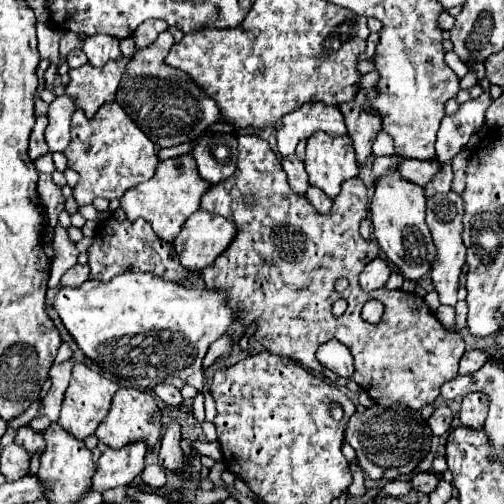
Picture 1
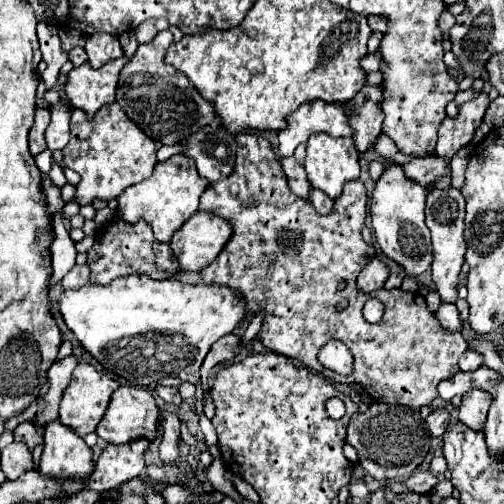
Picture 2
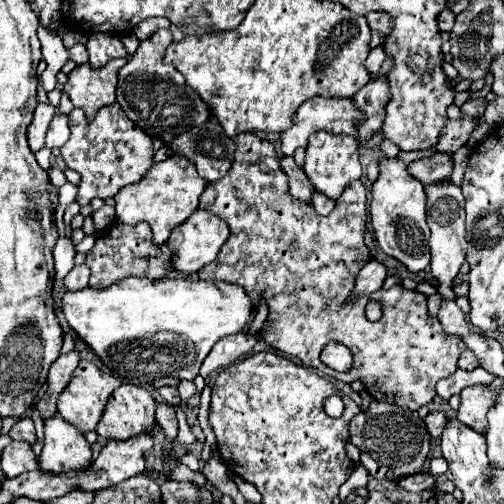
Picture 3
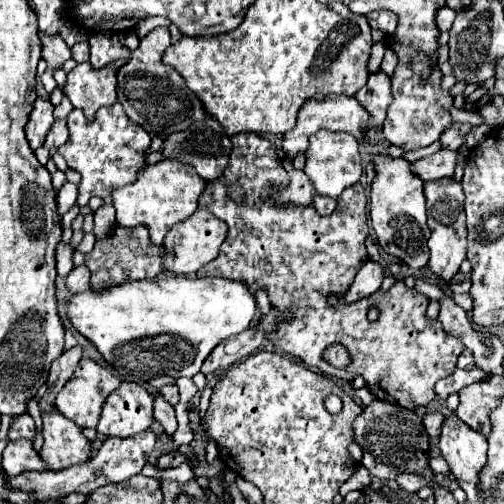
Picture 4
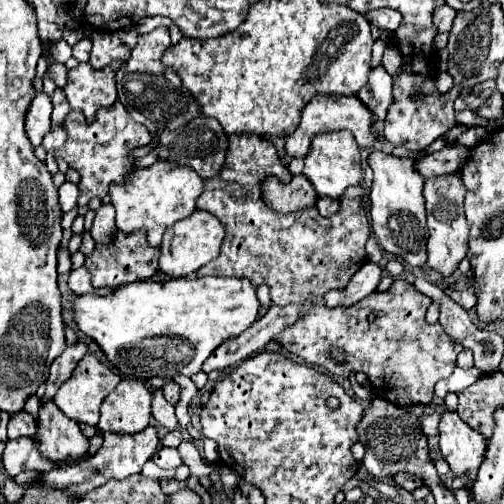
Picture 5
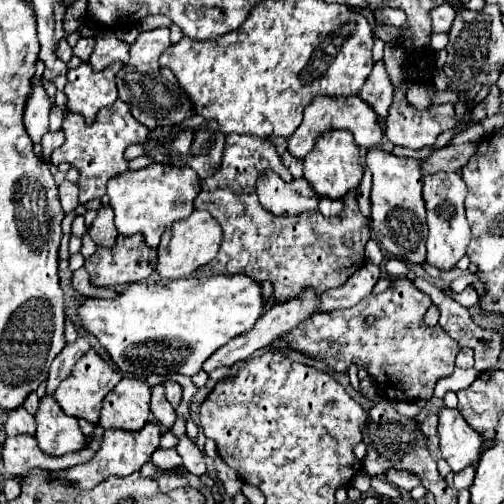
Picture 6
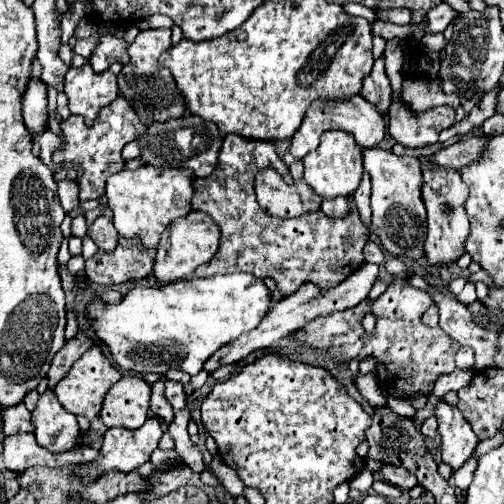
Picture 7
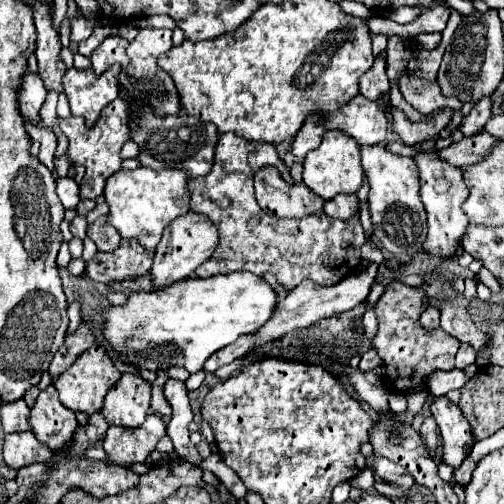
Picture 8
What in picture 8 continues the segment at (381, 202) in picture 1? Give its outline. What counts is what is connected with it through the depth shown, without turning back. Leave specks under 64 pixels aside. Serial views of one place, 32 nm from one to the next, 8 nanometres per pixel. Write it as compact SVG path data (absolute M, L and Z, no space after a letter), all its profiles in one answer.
M362 146L362 168L370 180L370 214L374 236L390 254L414 256L426 236L426 210L420 200L418 168L414 158L402 158L384 146Z

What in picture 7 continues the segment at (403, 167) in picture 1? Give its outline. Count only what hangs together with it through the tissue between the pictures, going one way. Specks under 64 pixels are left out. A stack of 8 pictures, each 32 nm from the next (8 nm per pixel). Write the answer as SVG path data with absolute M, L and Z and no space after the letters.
M480 136L480 138L470 138L446 148L440 148L436 154L432 154L432 164L434 166L442 166L442 168L452 168L452 170L460 170L462 166L470 164L472 160L476 160L476 156L480 156L480 152L484 150L488 142L488 136Z

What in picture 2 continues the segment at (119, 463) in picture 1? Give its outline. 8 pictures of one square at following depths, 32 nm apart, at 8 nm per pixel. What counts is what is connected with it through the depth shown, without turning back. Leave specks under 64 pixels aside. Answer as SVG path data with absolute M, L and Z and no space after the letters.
M132 440L122 446L108 444L94 466L92 476L86 480L88 482L86 488L104 492L118 488L120 484L132 478L142 476L146 468L144 454L148 448L150 448L148 440Z

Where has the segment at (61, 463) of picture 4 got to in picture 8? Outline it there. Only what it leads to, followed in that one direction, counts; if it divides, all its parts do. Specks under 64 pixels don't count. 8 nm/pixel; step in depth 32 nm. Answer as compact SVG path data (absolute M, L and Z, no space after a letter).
M48 386L44 392L40 392L34 408L30 410L30 426L34 436L56 452L72 442L78 422L74 412L62 406L58 400L56 388Z

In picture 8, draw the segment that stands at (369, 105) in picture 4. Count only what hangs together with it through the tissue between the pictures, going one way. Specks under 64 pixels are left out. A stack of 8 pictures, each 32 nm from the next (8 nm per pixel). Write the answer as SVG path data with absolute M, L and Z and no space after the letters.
M382 52L374 66L360 78L360 94L368 100L384 100L390 106L390 82L386 76L386 52Z

